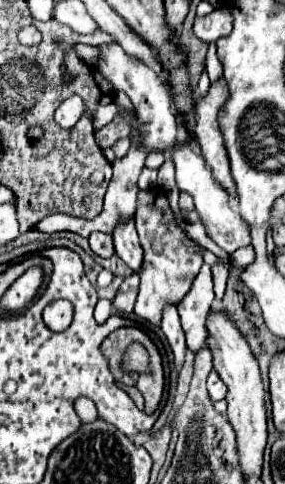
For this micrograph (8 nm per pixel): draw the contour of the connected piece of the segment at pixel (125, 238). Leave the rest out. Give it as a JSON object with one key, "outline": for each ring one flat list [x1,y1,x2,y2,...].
{"outline":[[134,220,124,222,122,226,118,226,118,230,114,230,112,238,114,238,116,254,118,254,134,272,140,272,140,270,142,270,144,252,142,252,142,246,140,246,140,242,138,242,138,234,136,234,136,228,134,228]]}

